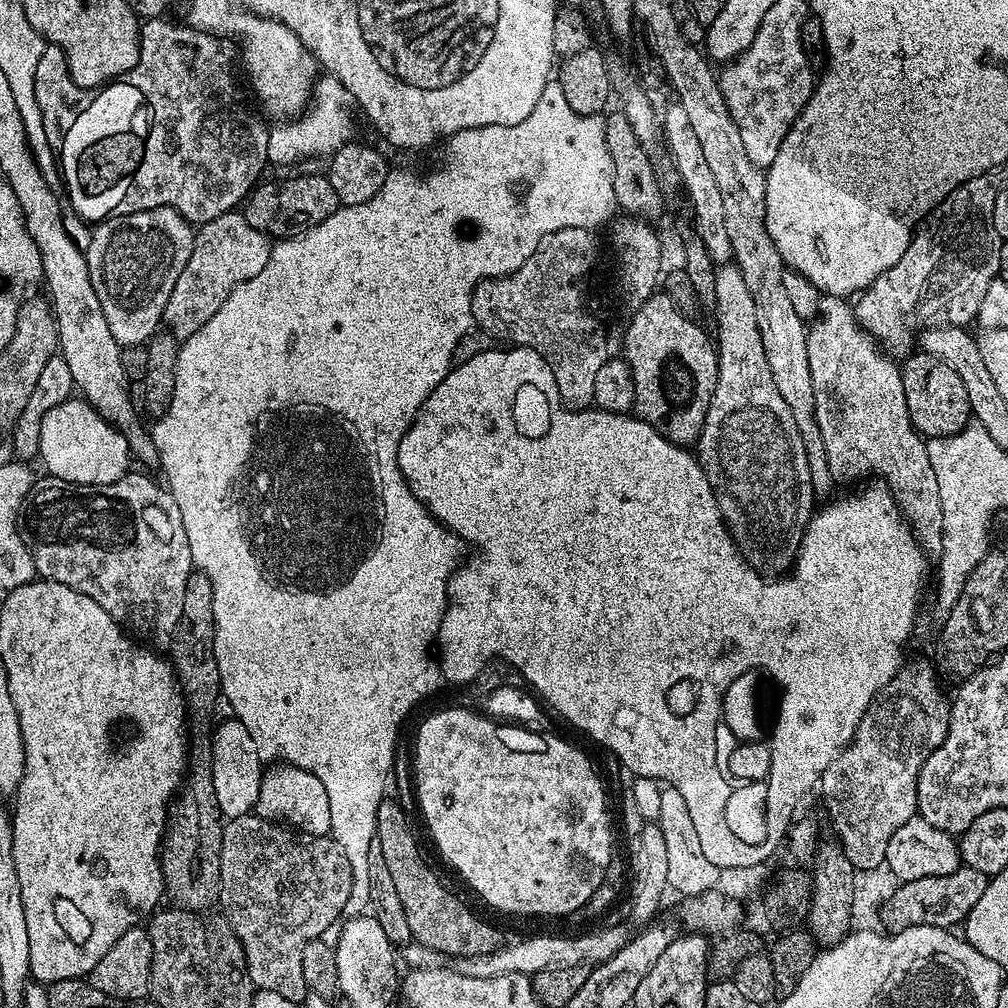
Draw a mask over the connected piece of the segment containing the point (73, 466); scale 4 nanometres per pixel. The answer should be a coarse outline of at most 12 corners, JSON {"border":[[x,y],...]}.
{"border":[[83,398],[42,418],[39,463],[71,484],[130,471],[128,443]]}

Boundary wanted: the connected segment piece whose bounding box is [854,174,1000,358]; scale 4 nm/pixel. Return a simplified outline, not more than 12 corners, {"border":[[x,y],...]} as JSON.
{"border":[[985,174],[921,220],[854,304],[896,358],[976,320],[1000,274]]}

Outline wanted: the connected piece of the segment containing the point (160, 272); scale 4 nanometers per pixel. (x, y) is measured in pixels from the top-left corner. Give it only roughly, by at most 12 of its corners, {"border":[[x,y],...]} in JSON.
{"border":[[173,208],[110,216],[88,273],[121,348],[147,345],[190,262]]}

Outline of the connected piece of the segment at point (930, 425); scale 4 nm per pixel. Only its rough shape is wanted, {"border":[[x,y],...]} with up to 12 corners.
{"border":[[923,352],[901,363],[911,424],[932,439],[970,422],[955,370]]}

